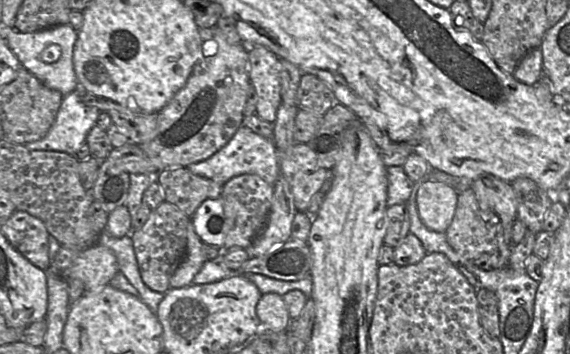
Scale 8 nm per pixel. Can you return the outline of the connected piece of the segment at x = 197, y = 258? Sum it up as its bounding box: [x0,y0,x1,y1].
[170,219,205,288]

